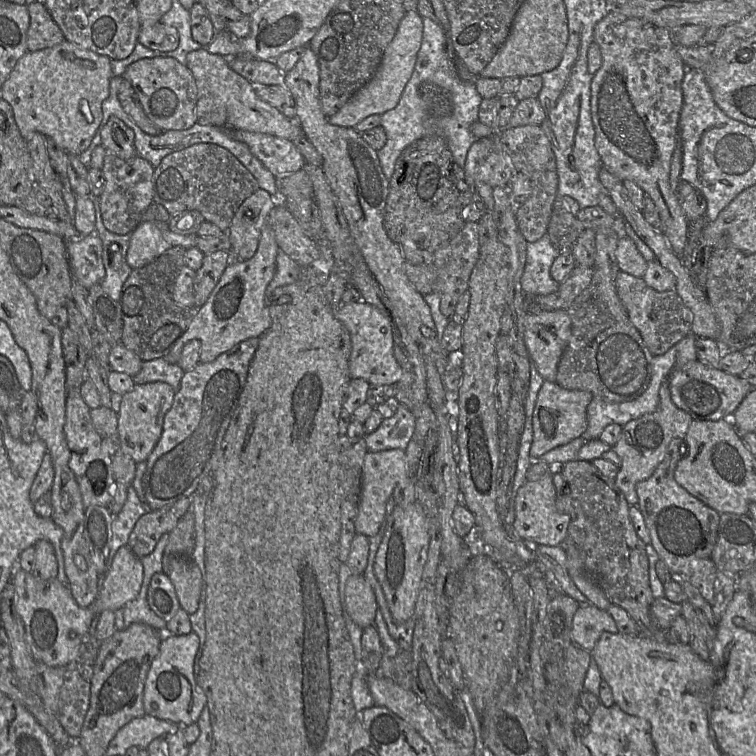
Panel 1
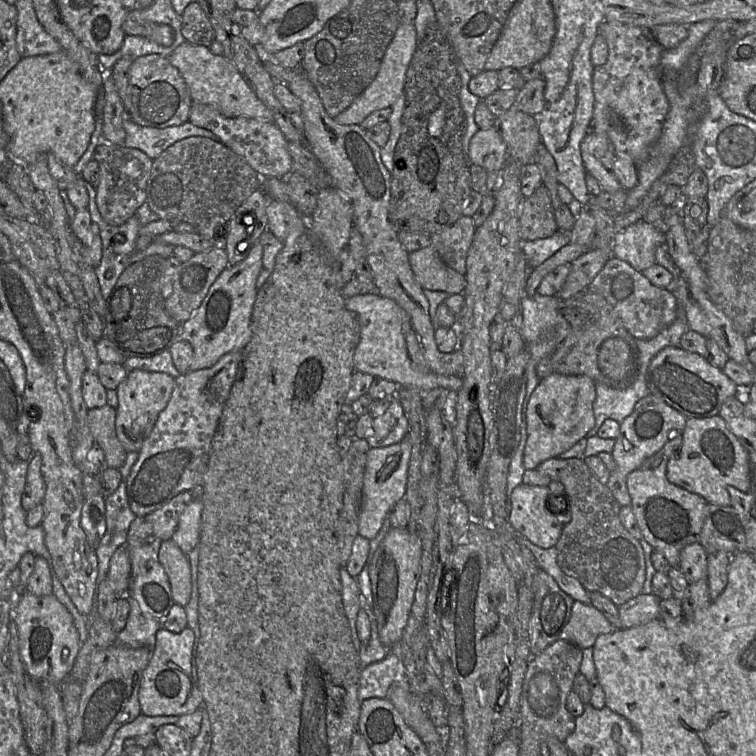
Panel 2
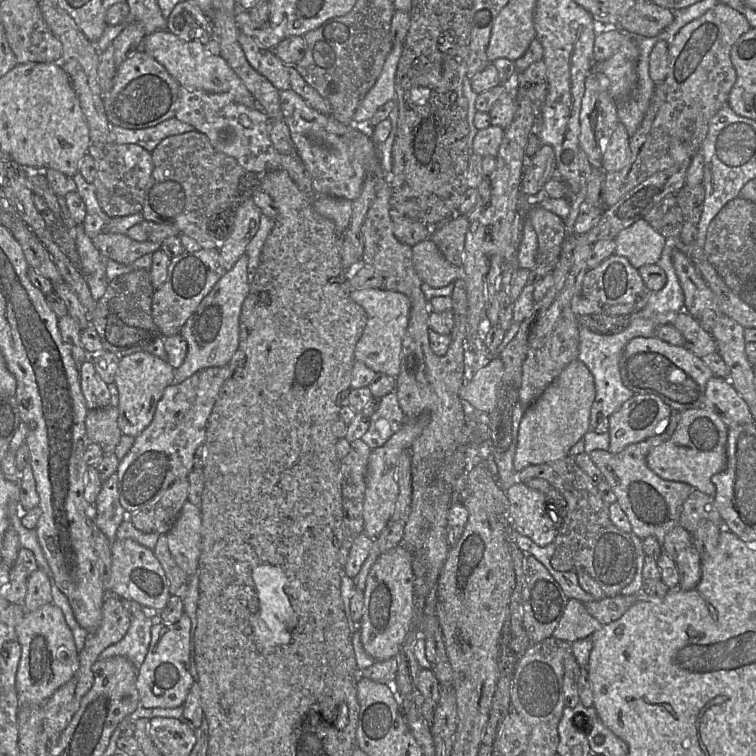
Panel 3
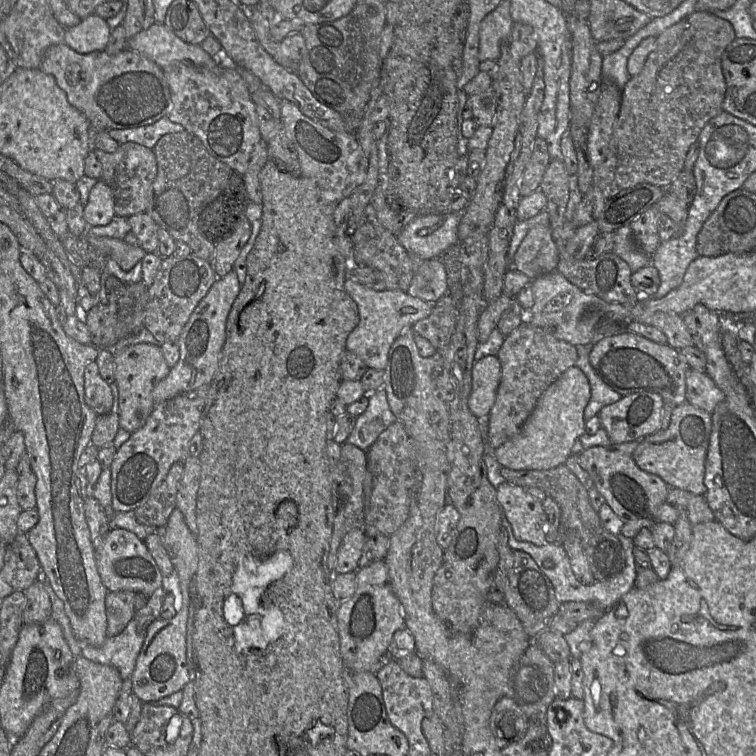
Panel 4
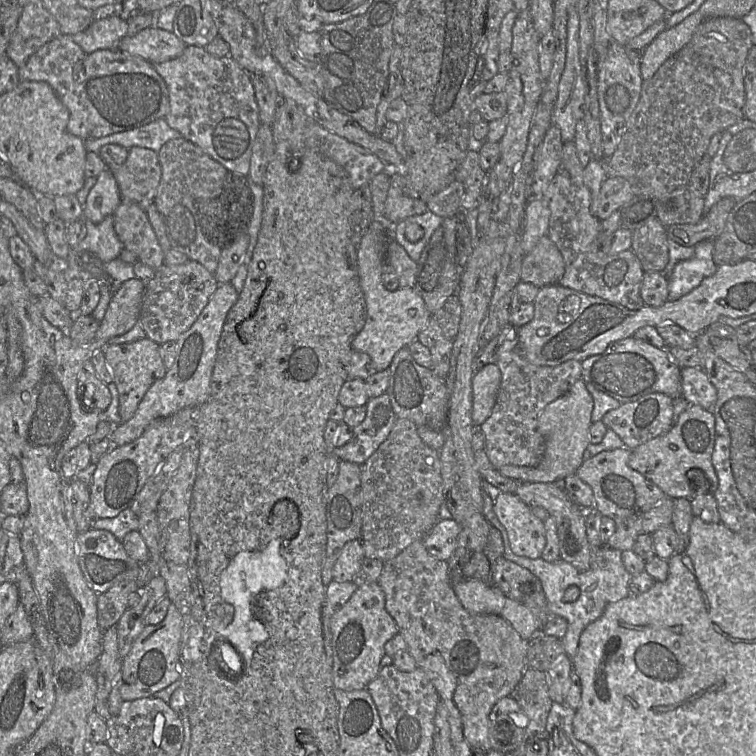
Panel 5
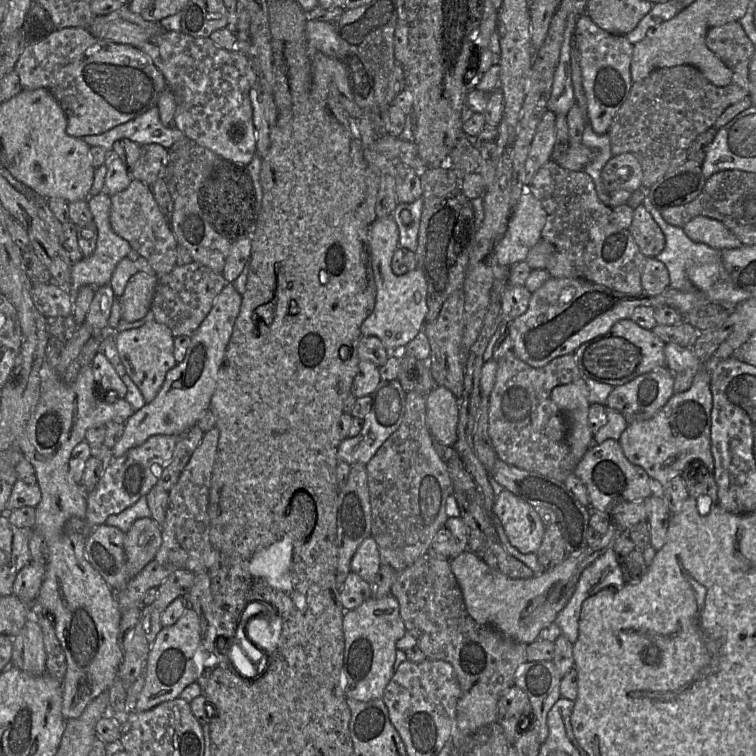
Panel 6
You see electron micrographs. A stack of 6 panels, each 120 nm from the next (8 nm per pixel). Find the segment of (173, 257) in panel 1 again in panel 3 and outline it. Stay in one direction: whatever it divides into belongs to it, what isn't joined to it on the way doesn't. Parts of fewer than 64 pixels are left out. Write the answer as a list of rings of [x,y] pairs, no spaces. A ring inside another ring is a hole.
[[[138,269],[111,280],[91,315],[90,325],[98,333],[105,350],[119,357],[141,352],[159,338],[166,338],[153,321],[152,296],[155,289],[149,270]]]

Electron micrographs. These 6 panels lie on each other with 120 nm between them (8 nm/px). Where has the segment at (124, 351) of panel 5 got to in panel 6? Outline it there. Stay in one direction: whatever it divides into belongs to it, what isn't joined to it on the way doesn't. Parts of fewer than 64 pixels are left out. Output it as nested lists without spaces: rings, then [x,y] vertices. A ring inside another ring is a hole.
[[[150,320],[138,328],[116,331],[107,327],[106,331],[109,333],[106,340],[115,340],[118,359],[126,375],[143,395],[145,403],[152,401],[167,371],[176,364],[173,356],[173,335],[170,329],[164,324]]]

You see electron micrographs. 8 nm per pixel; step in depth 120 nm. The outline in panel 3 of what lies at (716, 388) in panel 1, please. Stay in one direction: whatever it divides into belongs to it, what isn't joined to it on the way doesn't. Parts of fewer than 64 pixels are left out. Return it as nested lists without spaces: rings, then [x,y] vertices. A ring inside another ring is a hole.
[[[636,337],[628,342],[619,361],[621,379],[635,394],[660,397],[673,410],[705,408],[705,390],[714,375],[701,358],[684,346],[671,345],[657,337]]]

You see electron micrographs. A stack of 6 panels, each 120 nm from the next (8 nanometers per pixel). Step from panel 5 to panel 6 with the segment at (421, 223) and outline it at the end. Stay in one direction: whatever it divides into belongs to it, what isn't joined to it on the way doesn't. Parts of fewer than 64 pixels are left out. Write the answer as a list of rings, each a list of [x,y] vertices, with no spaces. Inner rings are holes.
[[[424,197],[414,202],[398,204],[392,218],[399,228],[399,247],[415,252],[418,246],[420,218],[424,206]]]

